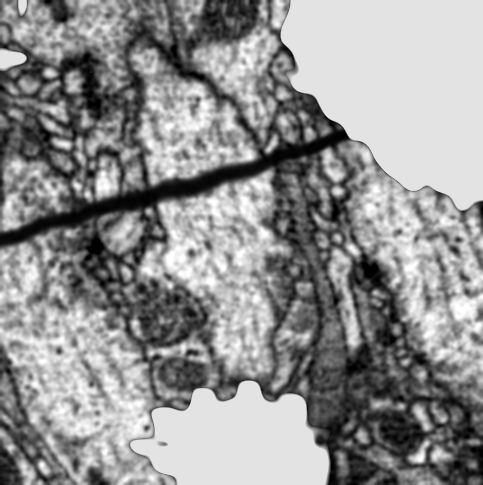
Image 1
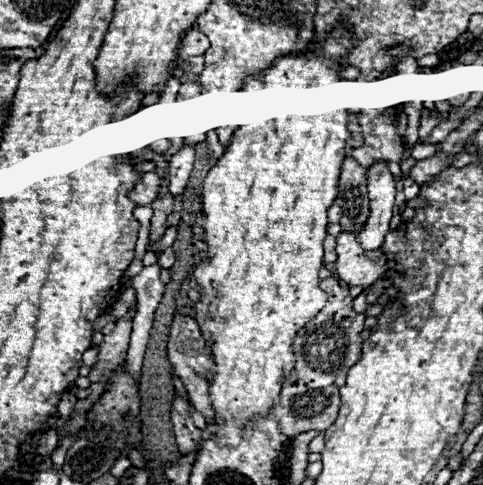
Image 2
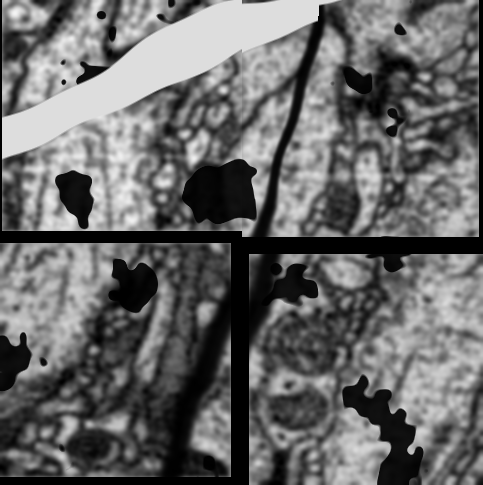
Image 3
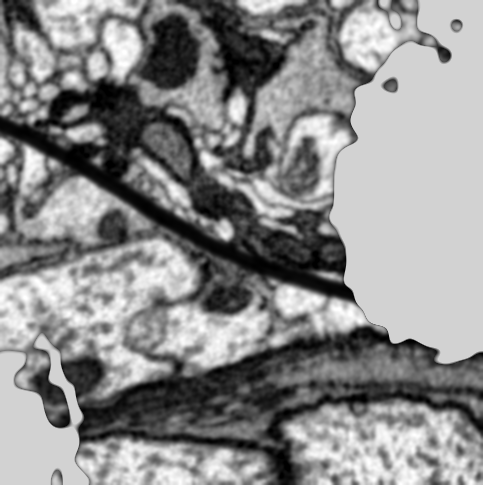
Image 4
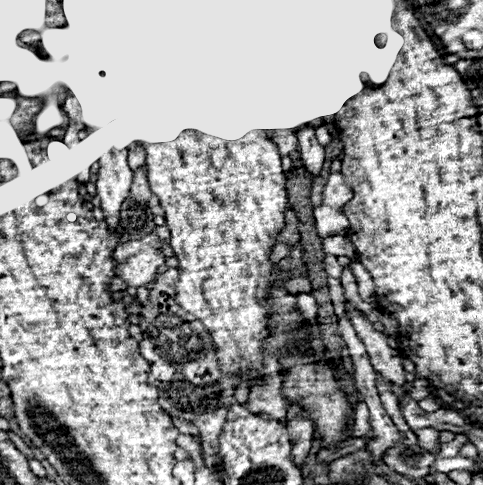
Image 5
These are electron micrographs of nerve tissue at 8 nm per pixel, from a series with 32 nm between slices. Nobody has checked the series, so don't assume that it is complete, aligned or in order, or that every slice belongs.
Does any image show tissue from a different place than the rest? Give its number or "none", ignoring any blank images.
4

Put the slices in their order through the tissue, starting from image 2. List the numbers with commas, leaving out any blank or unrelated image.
2, 1, 3, 5

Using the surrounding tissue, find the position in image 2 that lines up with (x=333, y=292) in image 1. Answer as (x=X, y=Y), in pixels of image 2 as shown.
(x=154, y=316)

